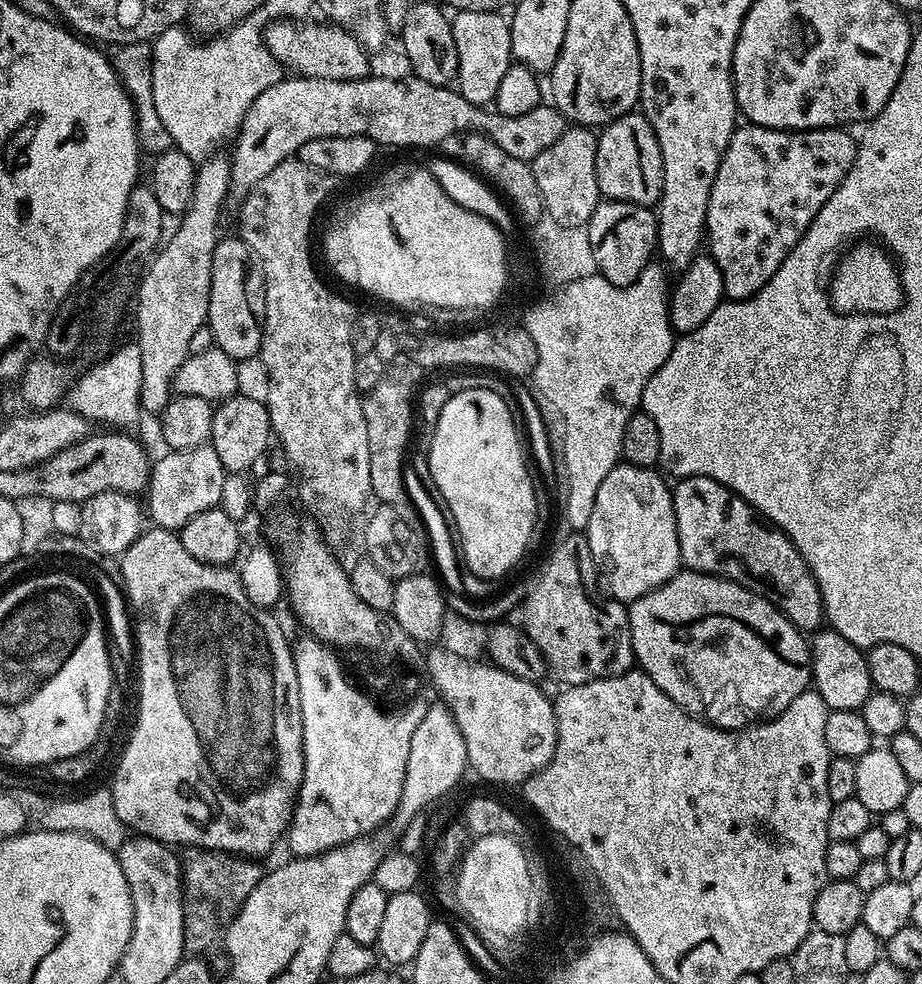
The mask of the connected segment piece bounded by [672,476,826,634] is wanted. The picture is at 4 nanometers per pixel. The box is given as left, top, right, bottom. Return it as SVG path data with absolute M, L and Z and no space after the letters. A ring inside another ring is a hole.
M685 476L677 484L672 488L672 501L681 565L689 572L724 576L749 588L766 598L795 628L815 633L826 620L822 594L787 534L761 519L755 508L716 480Z

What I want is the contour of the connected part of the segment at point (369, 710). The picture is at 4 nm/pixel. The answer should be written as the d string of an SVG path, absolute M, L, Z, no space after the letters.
M303 638L304 640L295 641L294 644L294 655L296 658L296 673L298 674L298 698L300 699L300 709L302 710L302 734L304 735L304 777L302 778L302 782L300 783L300 795L293 807L292 810L292 823L288 825L286 829L286 844L288 840L288 848L293 857L299 858L302 856L317 856L318 854L322 854L323 852L330 851L331 848L337 848L338 846L342 846L343 844L349 844L351 840L361 839L369 834L375 833L377 830L375 828L380 828L389 823L391 821L392 815L396 812L396 807L398 806L398 798L402 798L402 782L406 778L406 758L410 758L410 738L414 738L414 730L418 730L418 722L422 722L422 718L424 717L426 708L425 705L420 705L416 703L420 702L412 702L407 706L401 707L404 708L401 712L396 712L393 716L387 716L384 712L379 712L377 705L373 703L371 699L355 683L351 684L350 681L344 677L345 669L342 667L342 660L339 655L334 654L333 649L329 648L326 644L321 644L319 640L315 638Z

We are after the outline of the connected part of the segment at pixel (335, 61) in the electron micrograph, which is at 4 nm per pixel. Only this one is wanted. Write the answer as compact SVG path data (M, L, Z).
M277 20L264 31L264 44L281 66L289 64L298 76L313 76L327 80L362 80L369 75L369 53L344 27L331 22L310 24Z

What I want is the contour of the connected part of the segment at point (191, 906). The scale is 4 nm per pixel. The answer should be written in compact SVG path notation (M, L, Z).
M189 848L182 856L182 879L184 882L184 950L185 953L200 952L204 944L200 940L212 940L221 935L232 923L238 910L250 898L250 890L258 886L262 875L257 861L243 856L233 856L231 852L215 852L205 848Z

